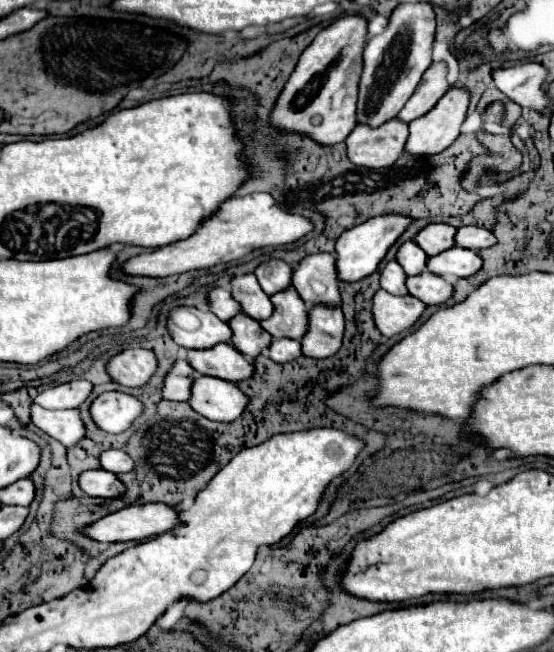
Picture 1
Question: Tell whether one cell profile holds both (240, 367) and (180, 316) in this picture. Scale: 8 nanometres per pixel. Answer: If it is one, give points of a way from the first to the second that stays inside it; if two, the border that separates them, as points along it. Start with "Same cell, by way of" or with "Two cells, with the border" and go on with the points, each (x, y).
Two cells, with the border (184, 351), (211, 349), (211, 347), (214, 347), (219, 343), (229, 342)

